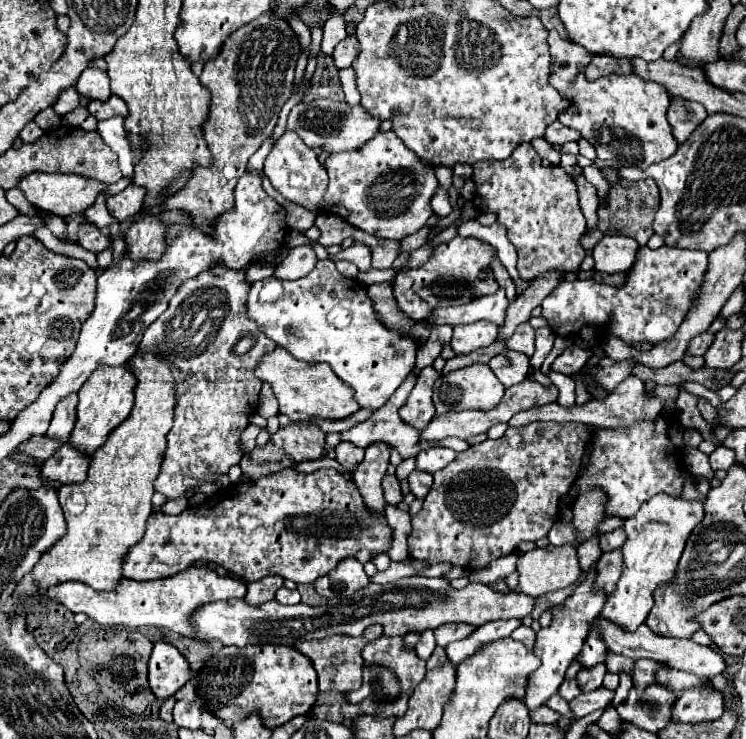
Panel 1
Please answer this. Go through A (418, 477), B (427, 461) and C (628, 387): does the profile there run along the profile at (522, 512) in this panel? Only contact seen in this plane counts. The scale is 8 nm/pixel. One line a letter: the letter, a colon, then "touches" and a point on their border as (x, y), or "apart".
A: touches (431, 486)
B: touches (446, 466)
C: touches (551, 420)

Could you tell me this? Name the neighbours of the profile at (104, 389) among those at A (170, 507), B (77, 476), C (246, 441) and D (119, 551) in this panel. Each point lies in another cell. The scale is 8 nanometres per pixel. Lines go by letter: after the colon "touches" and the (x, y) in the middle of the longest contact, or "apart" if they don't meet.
A: apart
B: touches (78, 450)
C: apart
D: touches (129, 413)

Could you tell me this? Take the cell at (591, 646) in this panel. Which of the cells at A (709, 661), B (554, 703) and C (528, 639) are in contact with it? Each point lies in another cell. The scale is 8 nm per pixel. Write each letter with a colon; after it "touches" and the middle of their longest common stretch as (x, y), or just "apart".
A: touches (604, 640)
B: apart
C: apart

